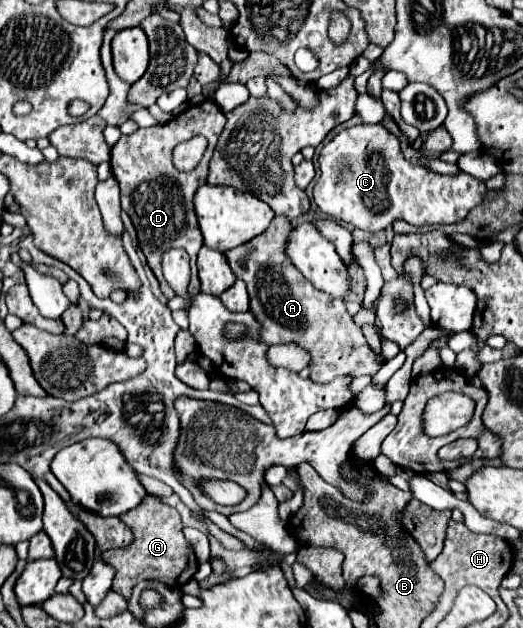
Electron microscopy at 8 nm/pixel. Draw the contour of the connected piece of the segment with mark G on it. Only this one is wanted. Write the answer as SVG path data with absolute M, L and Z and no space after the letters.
M148 494L140 506L134 510L118 516L126 526L132 530L132 544L126 548L114 548L104 552L104 560L110 562L110 566L116 568L116 578L112 584L112 590L122 594L126 600L132 594L132 588L138 580L158 580L166 586L184 586L196 572L196 558L182 534L182 520L180 514L164 504L158 496Z

